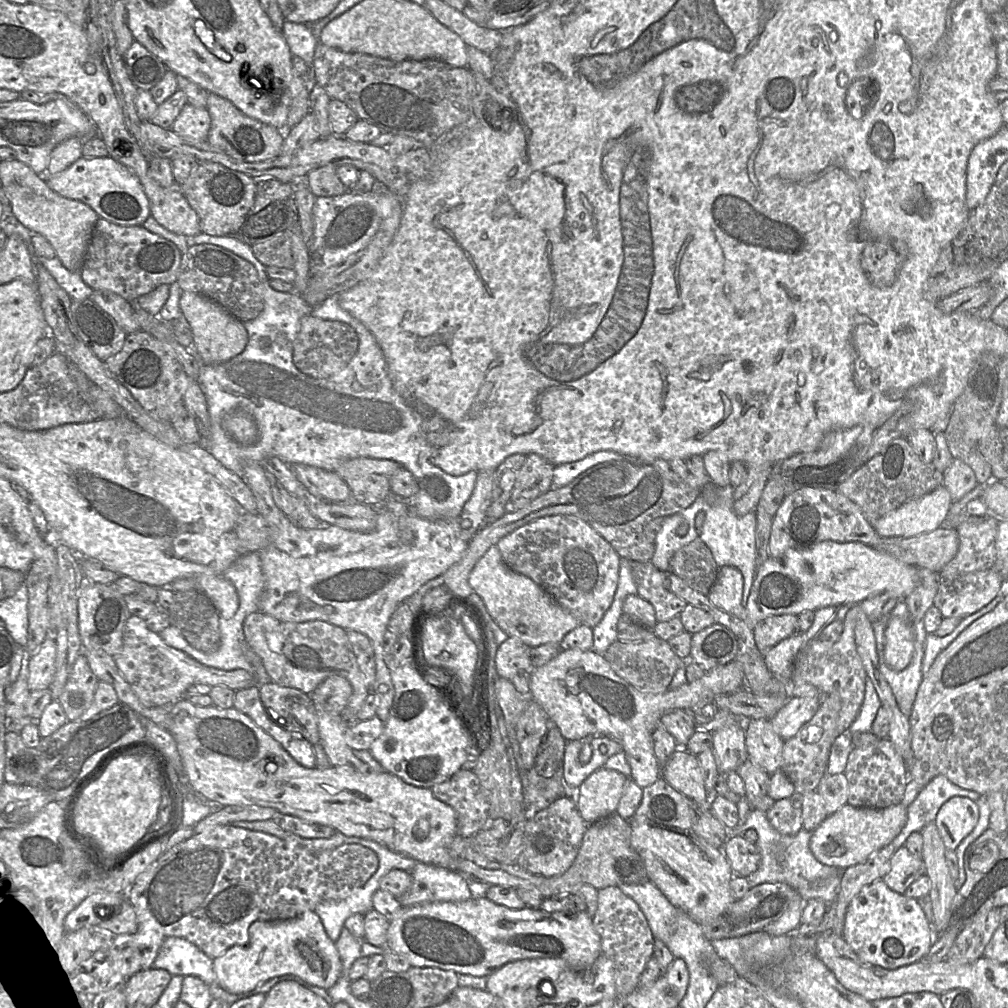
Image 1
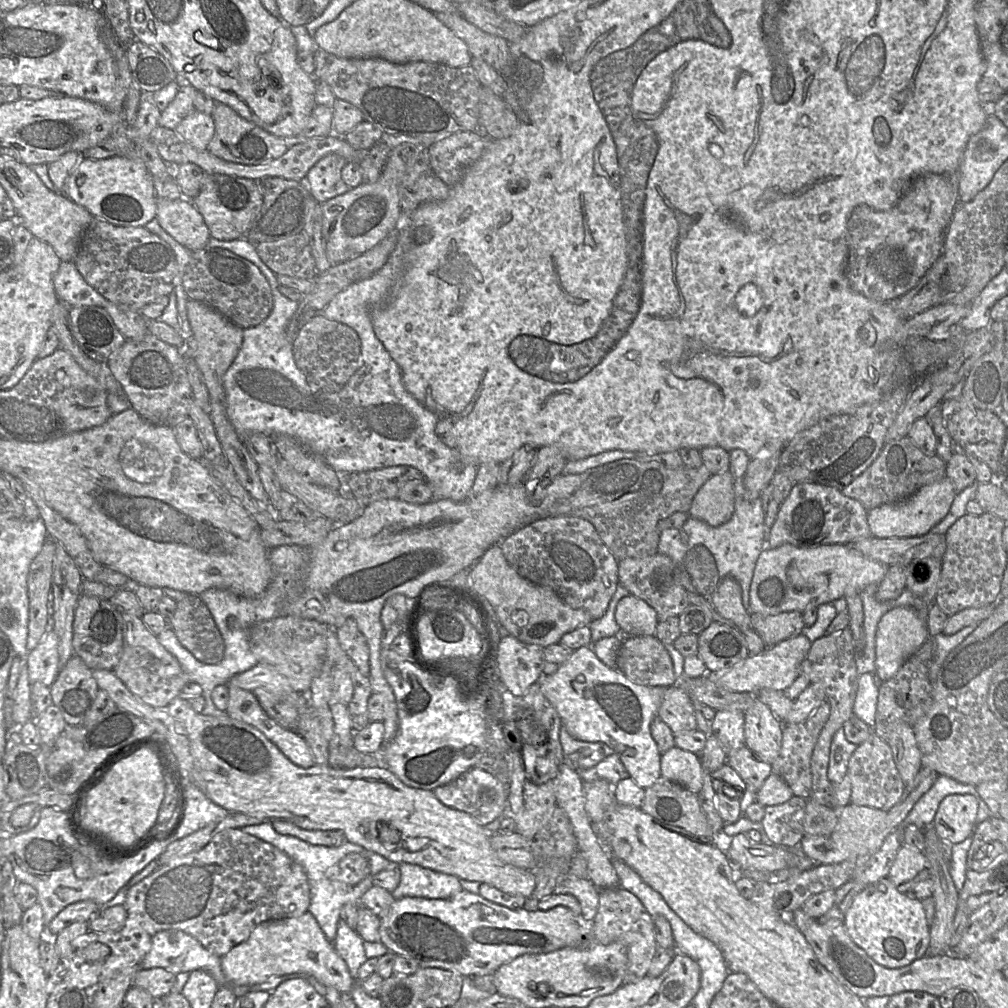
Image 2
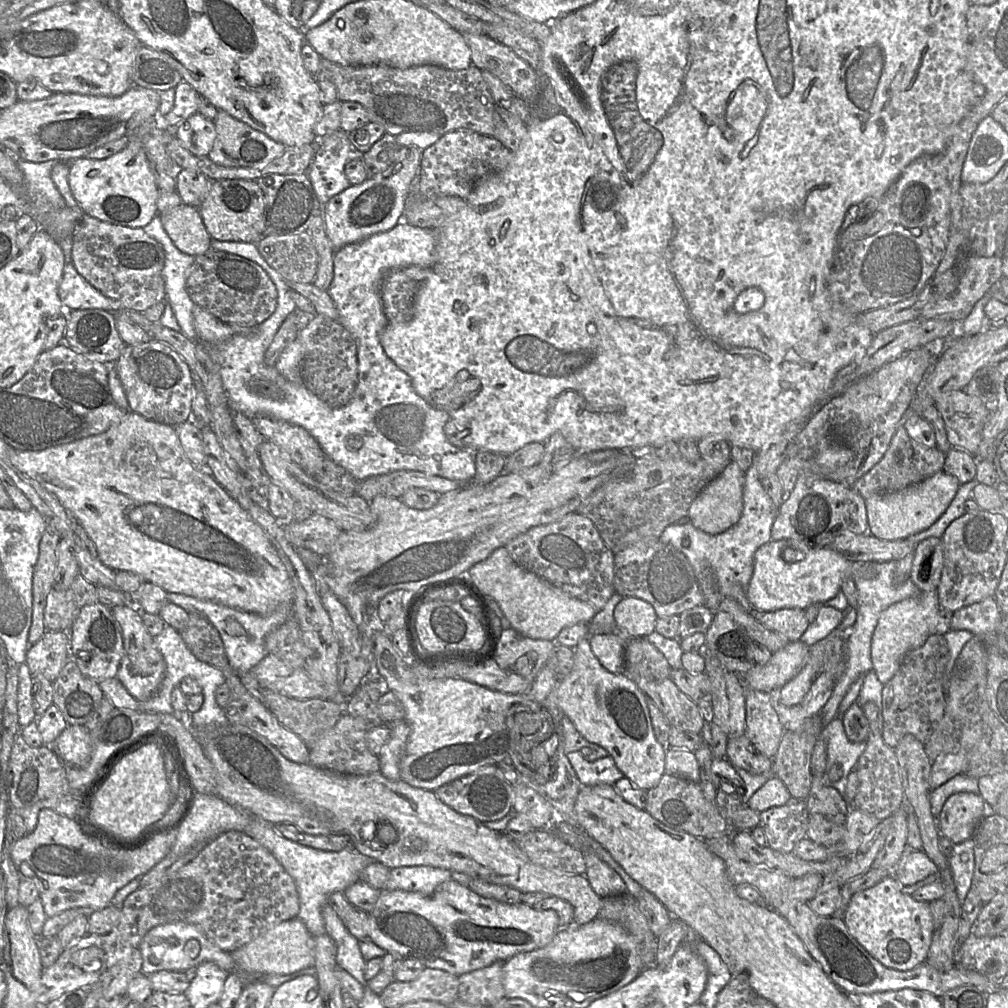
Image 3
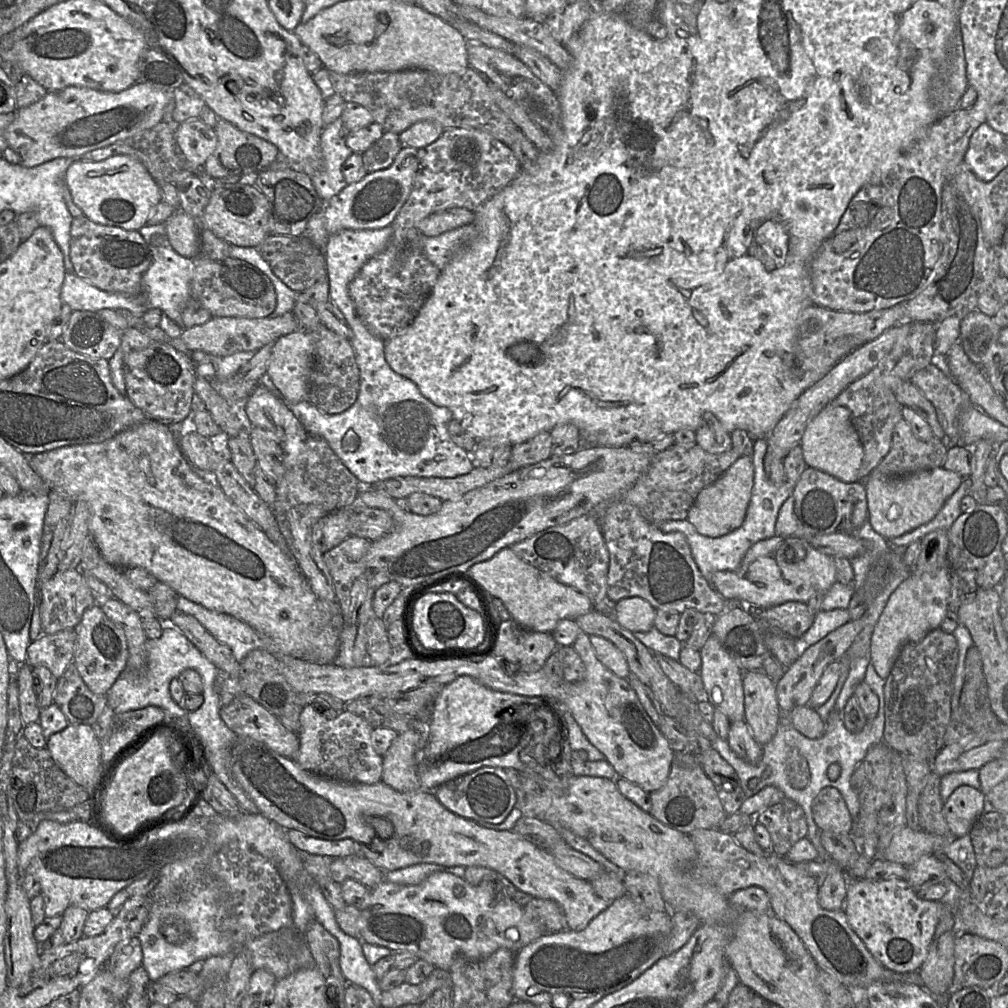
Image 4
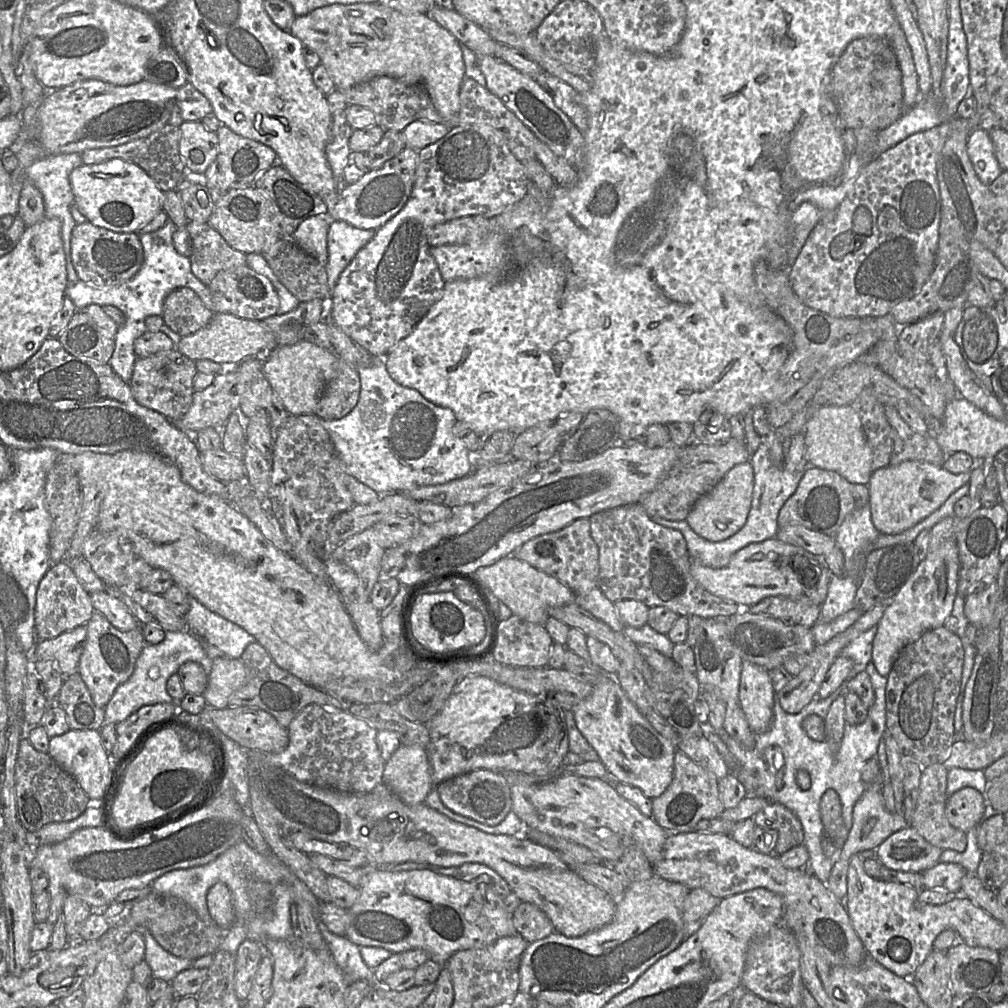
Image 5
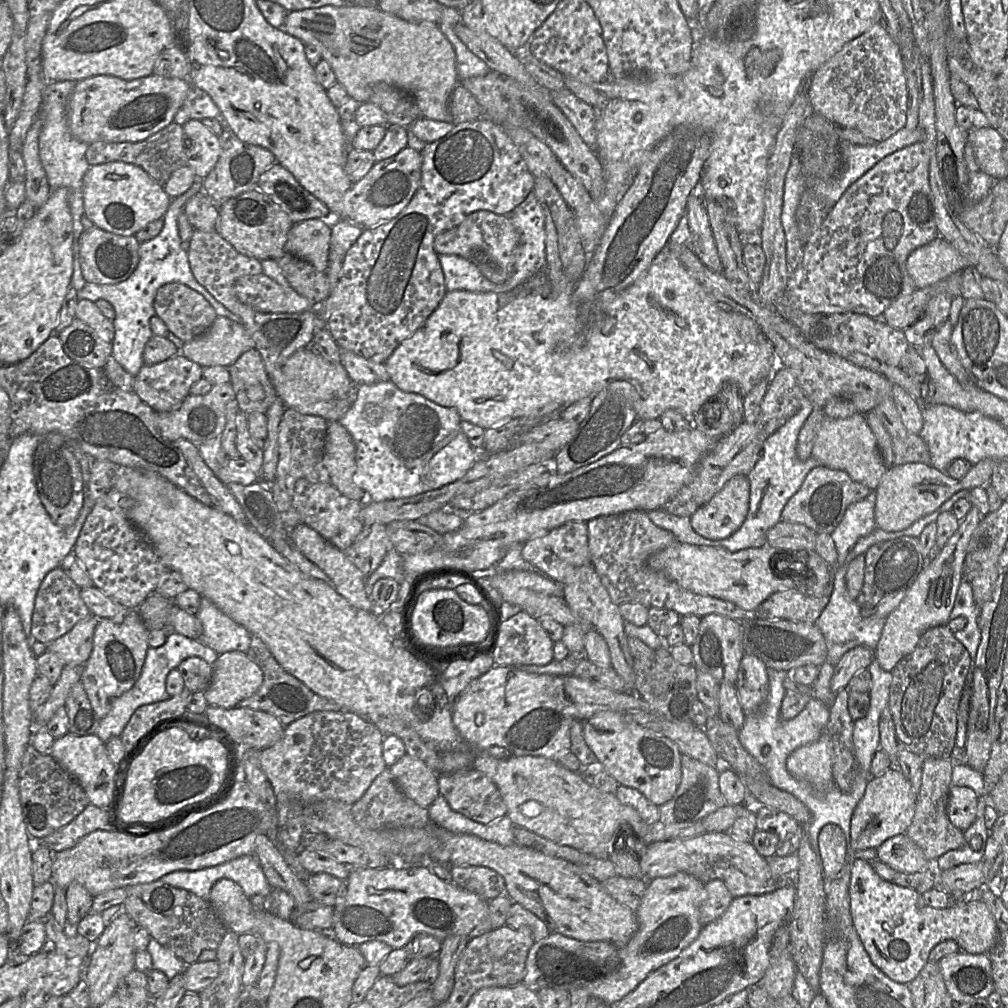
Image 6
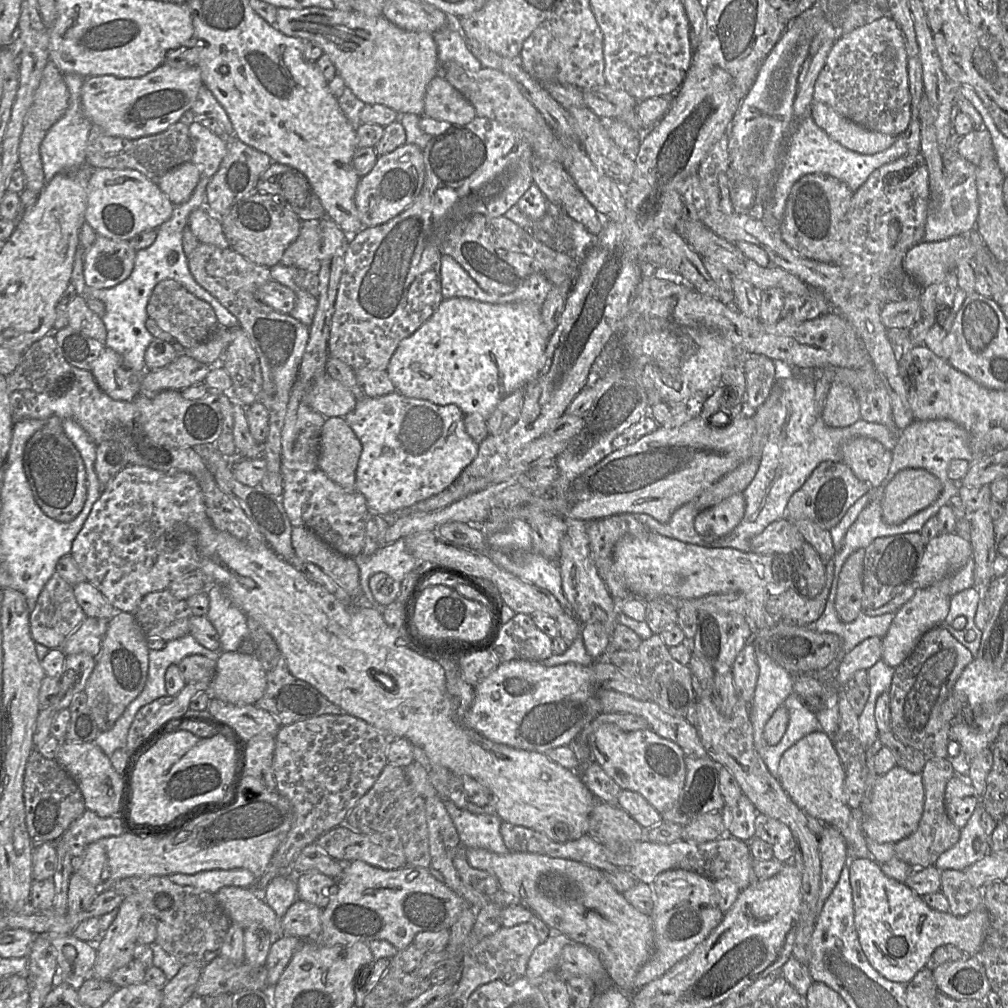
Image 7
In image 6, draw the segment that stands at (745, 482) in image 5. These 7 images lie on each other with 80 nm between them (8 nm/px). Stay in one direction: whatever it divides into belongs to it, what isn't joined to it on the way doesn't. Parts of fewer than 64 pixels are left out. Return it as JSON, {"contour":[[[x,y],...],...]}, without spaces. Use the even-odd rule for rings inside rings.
{"contour":[[[736,475],[709,502],[693,513],[690,517],[691,525],[704,538],[726,539],[744,523],[749,504],[749,478],[747,475]]]}

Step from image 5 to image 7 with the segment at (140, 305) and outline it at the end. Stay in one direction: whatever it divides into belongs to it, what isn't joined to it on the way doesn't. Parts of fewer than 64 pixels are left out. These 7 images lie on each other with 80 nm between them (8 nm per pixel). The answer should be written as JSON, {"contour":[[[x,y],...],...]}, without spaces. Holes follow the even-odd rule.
{"contour":[[[202,176],[190,199],[185,203],[174,205],[171,217],[158,227],[155,241],[149,247],[136,252],[135,265],[127,279],[110,288],[97,289],[87,286],[82,294],[86,302],[89,298],[96,298],[105,304],[105,313],[101,317],[107,330],[105,346],[117,352],[129,369],[146,371],[145,352],[149,344],[155,340],[146,328],[147,305],[155,286],[160,281],[175,280],[196,297],[209,303],[216,313],[220,327],[227,329],[240,327],[239,320],[196,282],[189,269],[188,256],[183,249],[183,230],[188,225],[190,213],[206,205],[206,187],[209,179]]]}

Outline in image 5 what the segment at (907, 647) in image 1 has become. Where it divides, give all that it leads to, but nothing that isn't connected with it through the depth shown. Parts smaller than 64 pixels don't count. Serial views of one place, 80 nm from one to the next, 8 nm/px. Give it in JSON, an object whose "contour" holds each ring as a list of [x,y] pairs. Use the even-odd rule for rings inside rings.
{"contour":[[[955,531],[941,547],[918,565],[915,572],[891,599],[882,618],[877,623],[877,632],[872,646],[872,662],[878,673],[888,676],[901,649],[917,641],[926,631],[944,625],[952,614],[958,595],[959,555]]]}

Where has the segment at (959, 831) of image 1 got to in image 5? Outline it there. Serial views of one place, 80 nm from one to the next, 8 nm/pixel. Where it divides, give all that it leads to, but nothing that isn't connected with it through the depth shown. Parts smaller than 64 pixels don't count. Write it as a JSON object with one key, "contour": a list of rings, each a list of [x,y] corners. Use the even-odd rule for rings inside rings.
{"contour":[[[964,787],[951,796],[946,802],[946,816],[950,824],[967,832],[977,827],[984,819],[987,799],[985,794],[973,787]]]}

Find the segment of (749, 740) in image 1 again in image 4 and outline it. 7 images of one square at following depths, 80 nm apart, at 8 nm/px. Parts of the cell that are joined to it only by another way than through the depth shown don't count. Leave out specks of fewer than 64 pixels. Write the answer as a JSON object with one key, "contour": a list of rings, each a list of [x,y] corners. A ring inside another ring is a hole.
{"contour":[[[762,670],[745,671],[743,691],[744,720],[754,739],[763,746],[772,740],[781,719],[776,683]]]}

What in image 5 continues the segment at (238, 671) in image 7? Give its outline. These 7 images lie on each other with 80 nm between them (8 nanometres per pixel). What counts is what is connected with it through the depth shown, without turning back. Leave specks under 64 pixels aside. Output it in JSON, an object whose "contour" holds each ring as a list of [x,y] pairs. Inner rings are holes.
{"contour":[[[219,657],[213,660],[203,697],[216,709],[229,707],[230,696],[247,681],[247,670],[240,658]]]}

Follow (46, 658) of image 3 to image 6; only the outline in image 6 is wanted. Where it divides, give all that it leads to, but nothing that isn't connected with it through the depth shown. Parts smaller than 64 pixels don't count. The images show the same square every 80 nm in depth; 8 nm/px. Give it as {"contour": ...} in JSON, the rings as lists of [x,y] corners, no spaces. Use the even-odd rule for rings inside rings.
{"contour":[[[89,615],[79,621],[65,635],[47,645],[47,651],[56,654],[65,665],[84,665],[93,648],[93,636],[98,618]]]}

